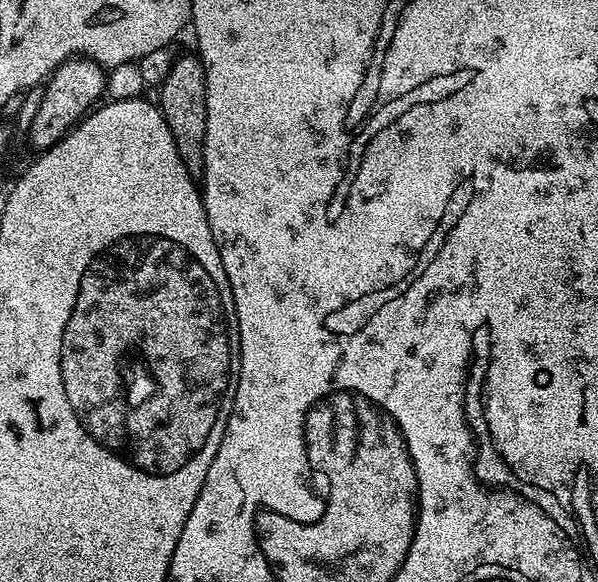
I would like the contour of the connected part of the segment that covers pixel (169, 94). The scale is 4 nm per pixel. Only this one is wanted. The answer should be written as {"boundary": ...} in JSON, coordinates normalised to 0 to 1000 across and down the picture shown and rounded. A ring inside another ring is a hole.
{"boundary":[[[331,93],[306,95],[288,100],[286,117],[273,143],[264,144],[266,192],[276,201],[276,215],[283,215],[283,229],[289,229],[289,249],[296,249],[296,263],[303,263],[303,277],[309,277],[309,290],[316,290],[321,308],[333,311],[339,304],[343,284],[343,208],[346,206],[346,127],[339,105]]]}

